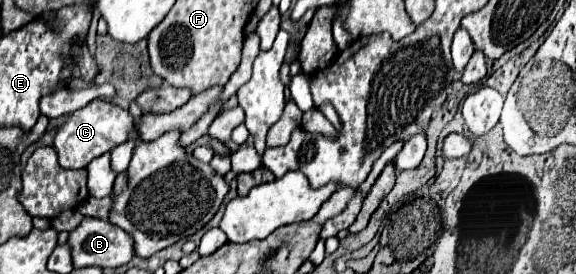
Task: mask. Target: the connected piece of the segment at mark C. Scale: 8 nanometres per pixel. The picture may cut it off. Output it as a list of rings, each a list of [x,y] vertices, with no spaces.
[[[95,99],[89,105],[77,109],[69,115],[69,119],[59,127],[55,135],[55,151],[59,155],[59,163],[65,165],[65,169],[81,169],[87,167],[91,159],[103,155],[105,151],[111,151],[115,145],[127,141],[127,131],[133,125],[133,117],[123,107],[105,101]]]

